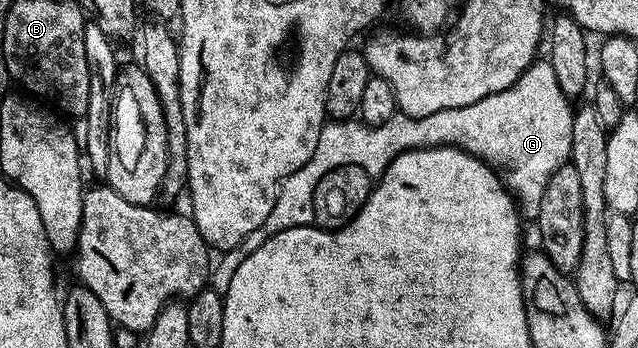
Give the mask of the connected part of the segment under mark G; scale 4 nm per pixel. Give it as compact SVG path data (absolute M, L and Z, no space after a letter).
M537 59L513 85L506 87L506 91L486 95L486 99L478 99L478 103L470 103L466 107L434 111L434 115L417 117L414 123L404 123L408 125L365 125L359 119L329 120L318 135L314 155L310 155L310 159L306 159L306 163L302 163L302 167L298 167L298 171L294 171L294 175L280 185L274 208L270 210L270 215L266 215L266 223L258 231L250 231L238 247L219 254L220 262L217 265L215 262L210 269L211 288L221 295L227 291L230 279L234 279L234 271L238 271L238 263L244 262L250 251L258 251L258 247L262 247L262 243L278 231L313 224L316 219L314 187L318 187L327 173L343 165L357 165L365 169L369 177L379 179L396 154L405 153L407 149L454 145L472 153L496 170L504 188L515 196L521 214L535 219L546 183L550 183L550 175L570 161L574 109L568 105L571 105L570 99L562 87L558 87L551 60Z

